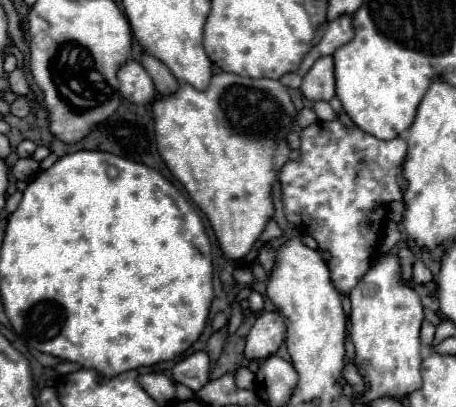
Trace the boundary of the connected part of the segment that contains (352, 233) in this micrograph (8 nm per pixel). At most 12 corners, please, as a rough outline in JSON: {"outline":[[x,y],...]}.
{"outline":[[316,121],[280,171],[290,225],[338,291],[402,199],[402,137]]}

